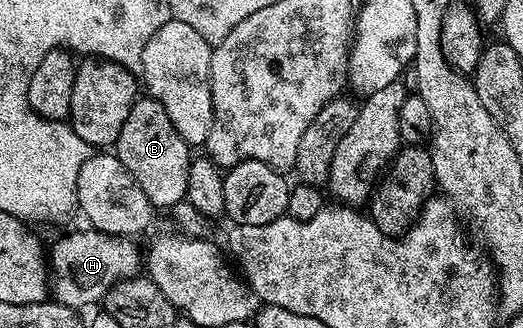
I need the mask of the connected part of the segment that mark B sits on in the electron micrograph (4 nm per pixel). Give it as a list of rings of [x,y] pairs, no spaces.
[[[148,96],[138,97],[131,112],[127,112],[123,132],[119,132],[117,137],[115,155],[146,193],[153,207],[172,208],[178,202],[186,201],[191,148],[183,136],[175,132],[175,124],[171,124],[171,116],[167,116],[167,108],[163,108],[159,100]]]

